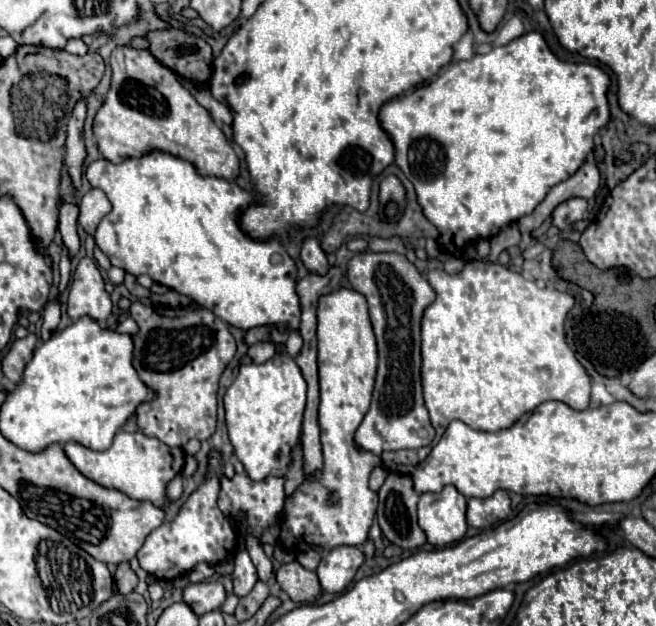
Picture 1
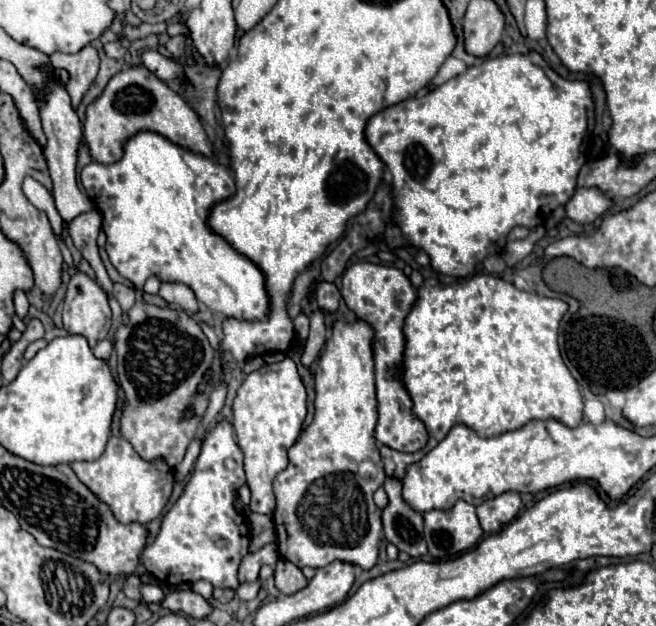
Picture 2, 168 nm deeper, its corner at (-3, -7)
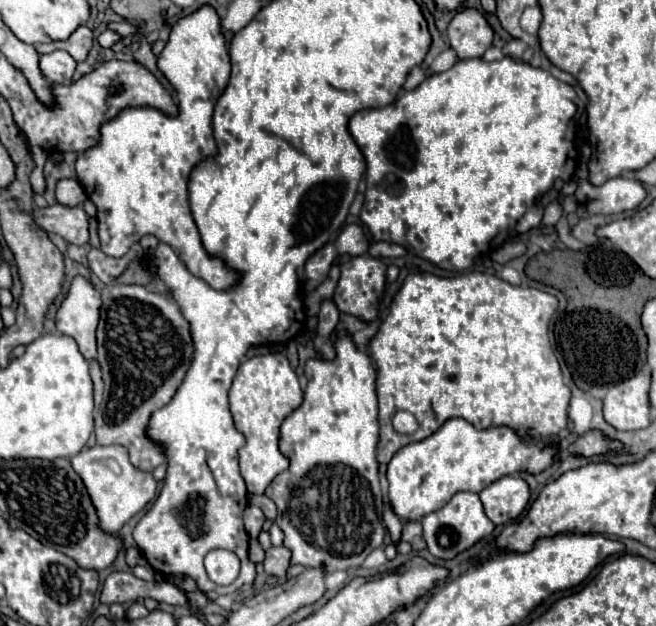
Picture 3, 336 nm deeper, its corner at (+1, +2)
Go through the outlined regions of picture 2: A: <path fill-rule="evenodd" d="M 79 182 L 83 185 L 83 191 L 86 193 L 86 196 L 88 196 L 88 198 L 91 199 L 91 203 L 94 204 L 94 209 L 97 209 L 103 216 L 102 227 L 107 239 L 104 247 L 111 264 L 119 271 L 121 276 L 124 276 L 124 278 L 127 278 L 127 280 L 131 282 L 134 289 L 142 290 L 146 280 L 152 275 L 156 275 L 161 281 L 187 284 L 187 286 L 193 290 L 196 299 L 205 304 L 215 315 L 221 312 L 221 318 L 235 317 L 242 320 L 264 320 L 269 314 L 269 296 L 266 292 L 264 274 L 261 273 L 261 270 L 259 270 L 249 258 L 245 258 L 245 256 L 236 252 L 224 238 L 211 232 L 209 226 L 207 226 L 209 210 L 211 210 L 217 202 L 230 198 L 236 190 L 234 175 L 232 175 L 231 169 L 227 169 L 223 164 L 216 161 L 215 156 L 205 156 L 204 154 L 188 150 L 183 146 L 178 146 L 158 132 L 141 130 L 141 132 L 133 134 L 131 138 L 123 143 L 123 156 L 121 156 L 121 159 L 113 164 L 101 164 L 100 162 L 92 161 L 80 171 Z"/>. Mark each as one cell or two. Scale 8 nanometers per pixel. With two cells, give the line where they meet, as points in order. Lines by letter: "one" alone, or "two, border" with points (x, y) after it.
A: one

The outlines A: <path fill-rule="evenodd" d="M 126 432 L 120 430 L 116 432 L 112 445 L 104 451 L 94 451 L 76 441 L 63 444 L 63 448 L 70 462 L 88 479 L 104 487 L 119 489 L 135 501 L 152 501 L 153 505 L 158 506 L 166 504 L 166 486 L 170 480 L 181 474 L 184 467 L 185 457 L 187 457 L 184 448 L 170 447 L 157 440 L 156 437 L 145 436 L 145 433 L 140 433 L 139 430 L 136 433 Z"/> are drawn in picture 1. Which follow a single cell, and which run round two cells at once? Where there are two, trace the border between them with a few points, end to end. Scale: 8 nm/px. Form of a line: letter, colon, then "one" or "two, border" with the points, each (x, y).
A: one

